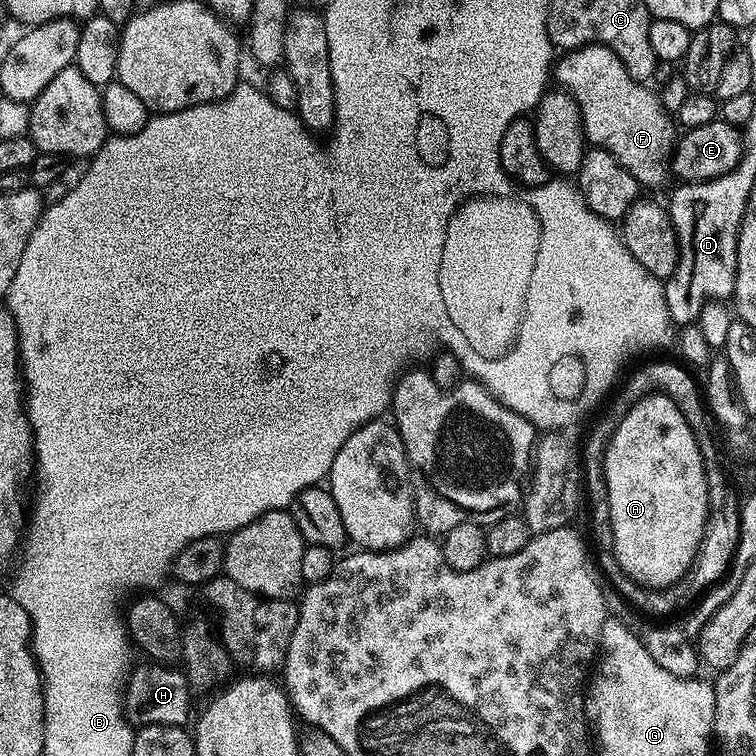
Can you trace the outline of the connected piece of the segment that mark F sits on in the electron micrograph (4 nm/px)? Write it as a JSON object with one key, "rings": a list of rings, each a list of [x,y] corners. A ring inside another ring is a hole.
{"rings":[[[585,44],[565,51],[561,56],[564,57],[555,61],[554,76],[564,83],[561,85],[578,102],[587,143],[606,149],[645,189],[662,187],[670,180],[670,165],[678,131],[672,125],[673,117],[664,109],[659,95],[655,91],[651,92],[647,83],[630,78],[626,74],[626,66],[622,66],[618,57],[603,44]]]}

